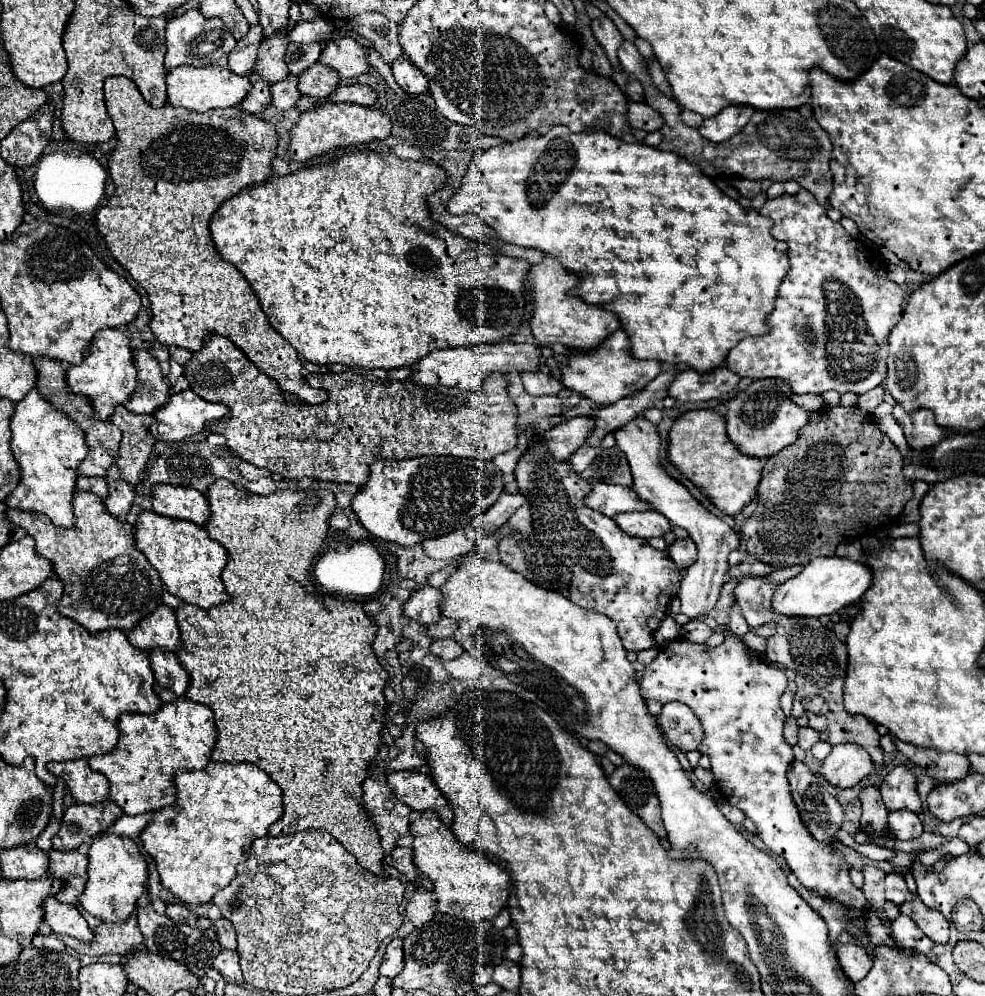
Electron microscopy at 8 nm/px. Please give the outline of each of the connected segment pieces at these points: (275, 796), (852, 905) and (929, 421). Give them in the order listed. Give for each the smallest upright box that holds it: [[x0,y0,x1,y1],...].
[[139,762,283,904],[639,635,875,958],[893,404,947,450]]

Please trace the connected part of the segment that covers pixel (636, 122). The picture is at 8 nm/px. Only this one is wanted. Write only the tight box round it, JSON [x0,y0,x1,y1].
[627,100,663,132]

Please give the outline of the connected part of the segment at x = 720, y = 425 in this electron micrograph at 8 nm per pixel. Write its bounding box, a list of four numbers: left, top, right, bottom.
[667,410,763,516]

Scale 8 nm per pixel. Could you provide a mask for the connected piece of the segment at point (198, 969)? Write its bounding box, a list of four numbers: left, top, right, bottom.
[179,924,221,978]

